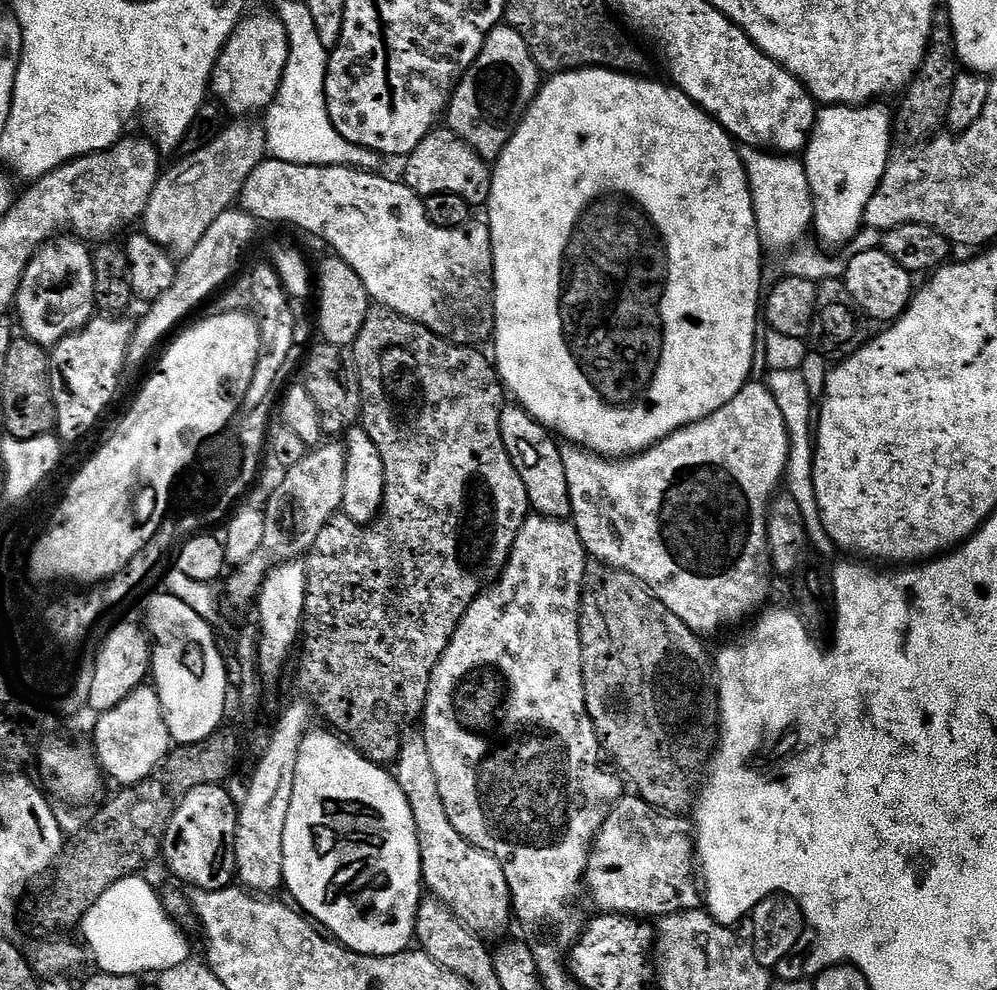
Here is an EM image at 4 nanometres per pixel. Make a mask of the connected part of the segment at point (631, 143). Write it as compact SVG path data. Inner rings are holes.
M585 66L585 67L582 67L582 68L573 68L573 69L571 69L571 70L569 70L569 71L567 71L567 72L557 72L557 73L555 73L555 75L553 75L553 76L552 76L552 77L551 77L551 78L548 78L548 79L545 79L545 80L544 80L544 81L543 81L543 83L541 83L541 85L540 85L540 91L539 91L539 92L537 92L537 94L536 94L536 96L535 96L535 97L534 97L534 98L533 98L533 99L532 99L532 105L531 105L531 106L530 106L530 107L528 107L528 112L527 112L527 114L525 114L525 115L524 115L524 118L523 118L523 120L521 120L521 122L520 122L520 124L519 124L519 126L518 126L518 127L516 127L516 132L515 132L515 133L514 133L514 135L512 135L512 136L511 136L511 138L510 138L510 139L509 139L509 140L508 140L508 144L507 144L507 145L506 145L506 147L504 147L504 149L502 149L502 150L501 150L501 152L500 152L500 159L499 159L499 160L497 160L497 161L495 161L495 164L494 164L494 171L493 171L493 173L492 173L492 189L491 189L491 190L490 190L490 198L489 198L489 199L488 199L488 203L487 203L487 205L486 205L486 211L488 211L488 217L486 217L486 223L487 223L487 226L488 226L488 229L490 229L490 230L491 230L491 231L492 231L492 253L493 253L493 254L494 254L494 270L493 270L493 271L492 271L492 275L493 275L493 277L494 277L494 279L495 279L495 282L496 282L496 290L495 290L495 294L496 294L496 331L495 331L495 333L494 333L494 345L495 345L495 344L496 344L496 356L495 356L495 355L494 355L494 360L495 360L495 363L496 363L496 364L497 364L497 365L498 365L498 371L499 371L499 374L500 374L500 378L501 378L501 381L503 381L503 383L504 383L504 384L505 384L505 385L506 385L506 388L507 388L507 391L508 391L508 392L509 392L509 393L511 393L511 395L512 395L512 392L513 392L513 394L514 394L514 395L516 395L516 396L517 396L517 397L516 397L516 396L513 396L513 397L515 397L515 399L516 399L516 400L517 400L517 401L519 401L519 403L520 403L520 404L521 404L521 405L523 405L523 407L525 407L525 408L527 408L527 409L528 409L528 412L529 412L529 413L530 413L530 414L531 414L531 415L532 415L532 416L533 416L533 417L534 417L534 419L535 419L535 420L539 420L539 421L540 421L540 423L541 423L541 424L543 424L543 425L545 425L545 426L547 426L547 427L548 427L548 428L549 428L549 429L552 429L552 430L557 430L557 429L556 429L556 428L560 428L560 429L561 429L561 430L562 430L562 431L564 431L564 432L566 432L566 433L568 433L568 434L570 434L570 435L572 435L572 438L573 438L573 439L576 439L576 440L577 440L577 441L580 441L580 442L581 442L581 443L584 443L584 444L585 444L585 445L588 445L588 446L589 446L589 447L592 447L592 448L593 448L593 449L596 449L596 450L597 450L597 451L598 451L598 452L600 452L600 453L602 453L602 454L639 454L639 453L641 453L641 452L643 452L643 451L645 451L645 450L647 450L647 449L649 449L649 448L651 448L651 447L652 447L652 445L654 445L654 444L657 444L657 442L658 442L658 441L659 441L659 440L664 440L664 439L666 439L666 438L667 438L667 437L668 437L668 436L669 436L669 435L670 435L670 434L674 434L674 433L675 433L675 432L677 432L677 431L678 431L678 429L679 429L679 428L684 428L684 427L686 427L686 426L687 426L687 424L693 424L693 423L694 423L694 422L698 422L698 421L699 421L699 420L701 420L701 419L702 419L702 418L706 418L706 417L707 417L707 416L709 416L709 415L710 415L710 414L714 414L714 413L715 413L715 412L717 412L717 411L718 411L718 410L722 410L722 406L726 406L726 402L730 402L730 398L734 398L734 397L735 397L735 396L737 396L737 395L738 395L738 393L740 393L740 392L741 392L741 391L742 391L742 389L744 389L744 385L745 385L745 384L747 384L747 383L749 383L749 380L750 380L750 377L751 377L751 376L748 376L748 375L750 375L750 374L751 374L751 372L752 372L752 363L754 363L754 362L755 362L755 360L756 360L756 327L758 327L758 326L759 326L759 324L762 324L762 292L761 292L761 296L760 296L760 287L762 287L762 286L763 286L763 284L764 284L764 251L766 251L766 245L765 245L765 243L764 243L764 241L763 241L763 239L762 239L762 237L761 237L761 234L760 234L760 231L759 231L759 230L758 230L758 222L757 222L757 221L756 221L756 211L755 211L755 210L754 210L754 198L753 198L753 197L752 197L752 183L751 183L751 182L750 182L750 181L749 181L749 180L748 180L748 168L747 168L747 167L746 167L746 165L744 165L744 158L743 158L743 155L742 155L742 152L741 152L741 149L740 149L740 148L739 148L739 147L738 147L738 144L737 144L737 141L736 141L736 140L735 140L735 139L734 139L734 137L732 137L732 135L731 135L731 134L730 134L730 133L729 133L729 132L727 132L727 130L725 130L725 129L724 129L724 128L723 128L723 127L722 127L722 126L721 126L721 125L720 125L720 123L719 123L719 122L717 122L717 120L715 120L715 118L713 118L713 116L712 116L712 115L710 115L710 113L709 113L709 112L706 112L706 111L704 111L704 109L703 109L703 108L701 108L701 107L700 107L700 105L698 105L698 104L695 104L695 103L694 103L694 101L692 101L692 100L691 100L691 99L690 99L690 98L689 98L689 97L688 97L688 95L687 95L687 94L685 94L685 93L684 93L684 91L683 91L683 90L681 90L681 89L680 89L680 88L678 88L678 87L675 87L675 86L673 86L673 85L672 85L672 84L671 84L671 83L668 83L668 84L659 84L659 82L658 82L658 81L656 81L656 80L639 80L639 78L638 78L638 77L636 77L636 74L625 74L625 73L624 73L624 72L623 72L623 71L620 71L620 70L613 70L613 69L612 69L612 68L611 68L611 67L608 67L608 66Z

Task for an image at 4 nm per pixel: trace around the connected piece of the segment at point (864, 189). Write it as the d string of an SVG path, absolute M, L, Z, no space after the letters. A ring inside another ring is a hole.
M856 106L860 108L824 108L821 107L818 112L816 120L816 127L809 139L808 147L802 156L802 163L804 169L808 172L810 178L810 186L812 187L812 194L816 197L816 218L814 226L816 230L820 230L820 234L824 238L833 240L834 243L840 244L851 241L852 237L857 232L861 231L864 224L864 211L870 202L870 198L874 198L874 190L878 190L878 186L882 182L882 178L886 174L886 166L888 159L892 156L894 145L892 145L892 120L888 117L888 112L884 108L864 108L868 106Z

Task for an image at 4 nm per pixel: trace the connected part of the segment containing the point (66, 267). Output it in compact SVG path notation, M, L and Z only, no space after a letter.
M56 234L37 250L36 256L26 266L26 274L14 301L14 312L20 315L23 335L45 350L62 342L62 338L80 332L97 315L96 275L92 265L94 252L87 246L75 235Z

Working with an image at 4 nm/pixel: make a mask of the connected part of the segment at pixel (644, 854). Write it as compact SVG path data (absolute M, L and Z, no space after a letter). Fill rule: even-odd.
M625 795L612 808L612 813L596 835L596 842L588 853L586 888L594 903L604 914L629 918L663 918L674 912L691 912L702 904L702 888L694 871L694 840L690 828L667 811L647 804L639 795Z

